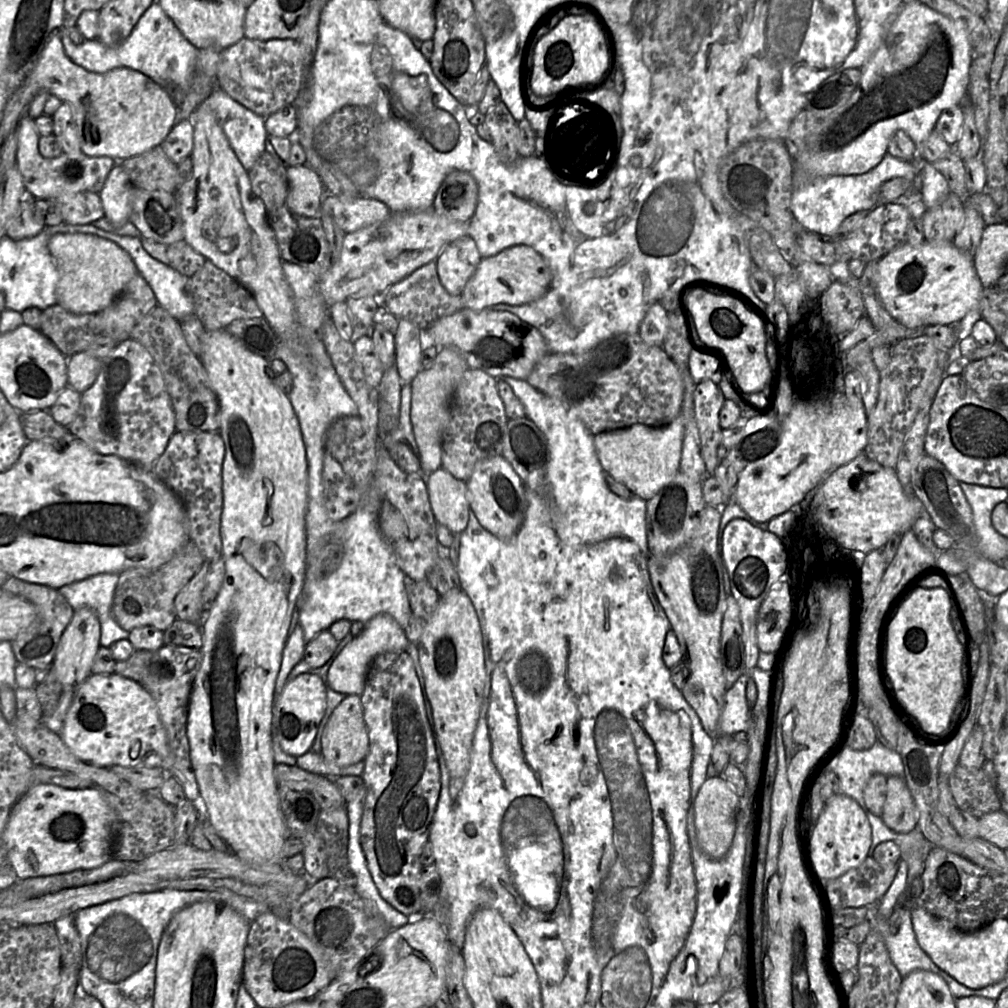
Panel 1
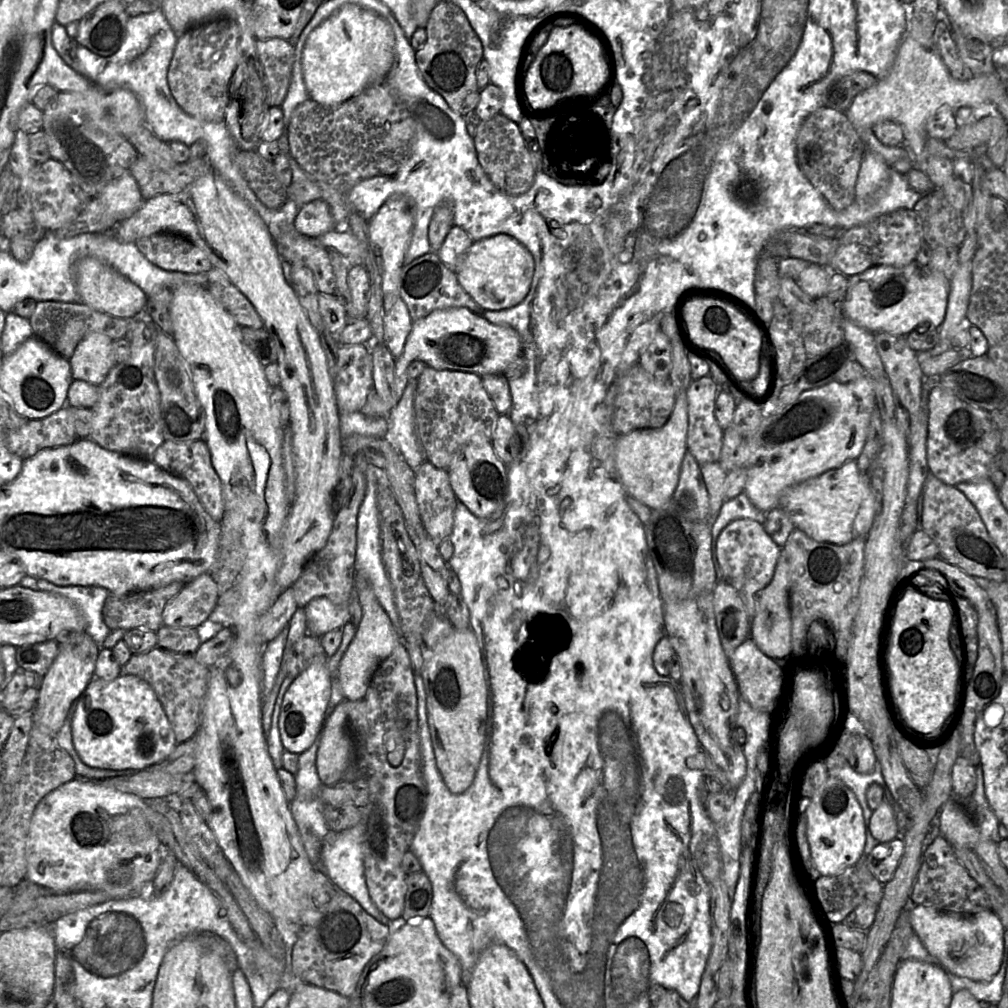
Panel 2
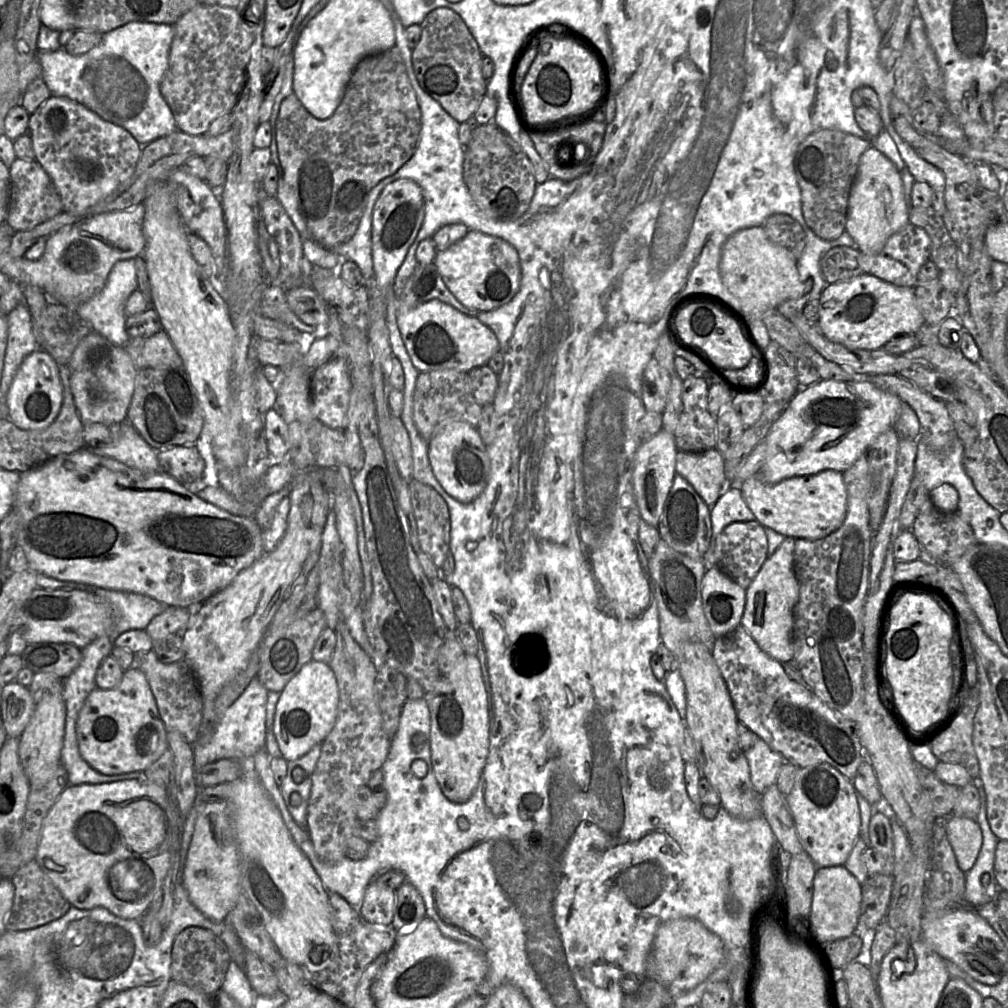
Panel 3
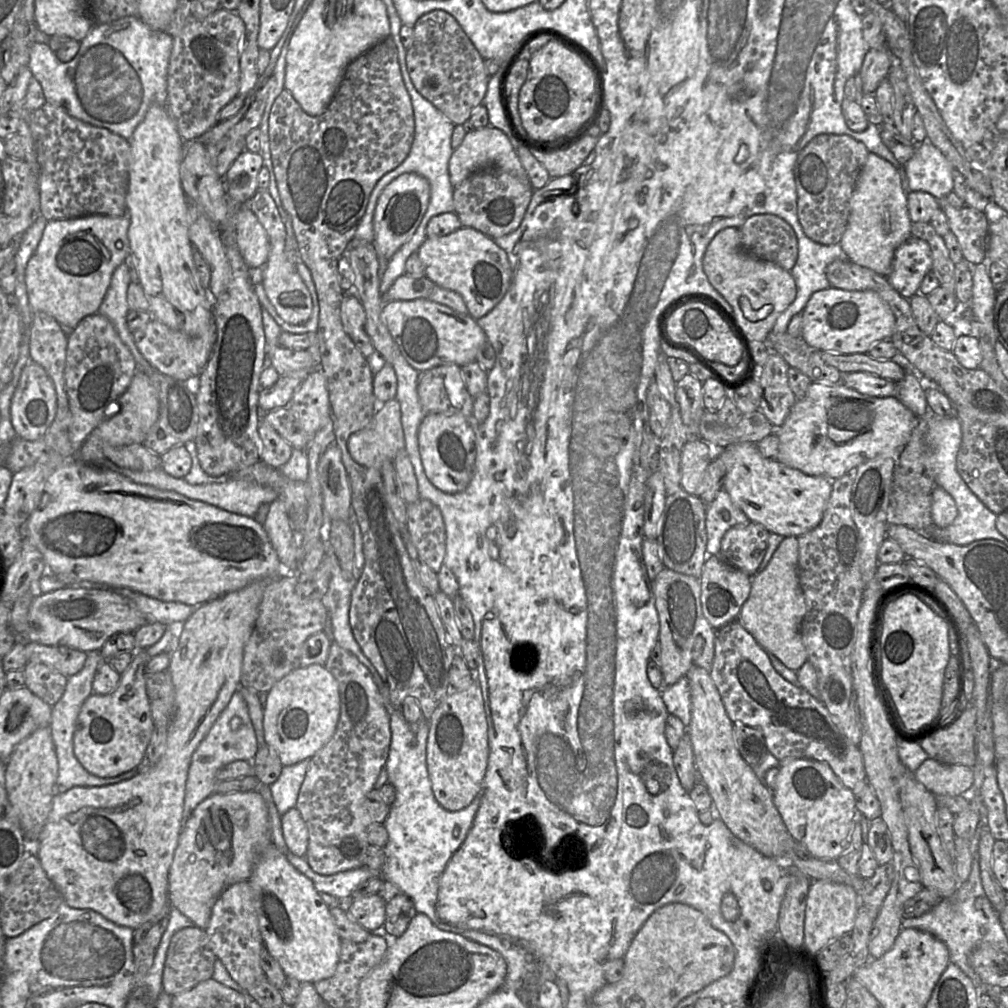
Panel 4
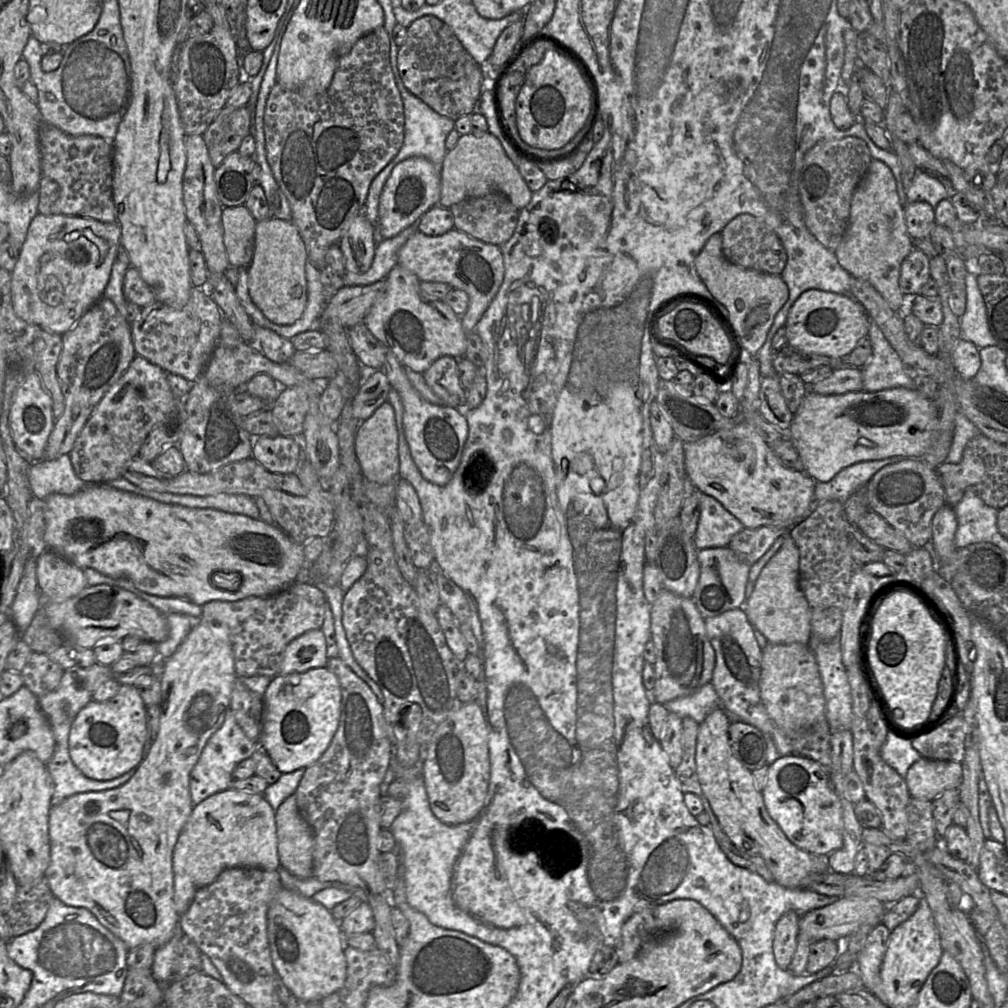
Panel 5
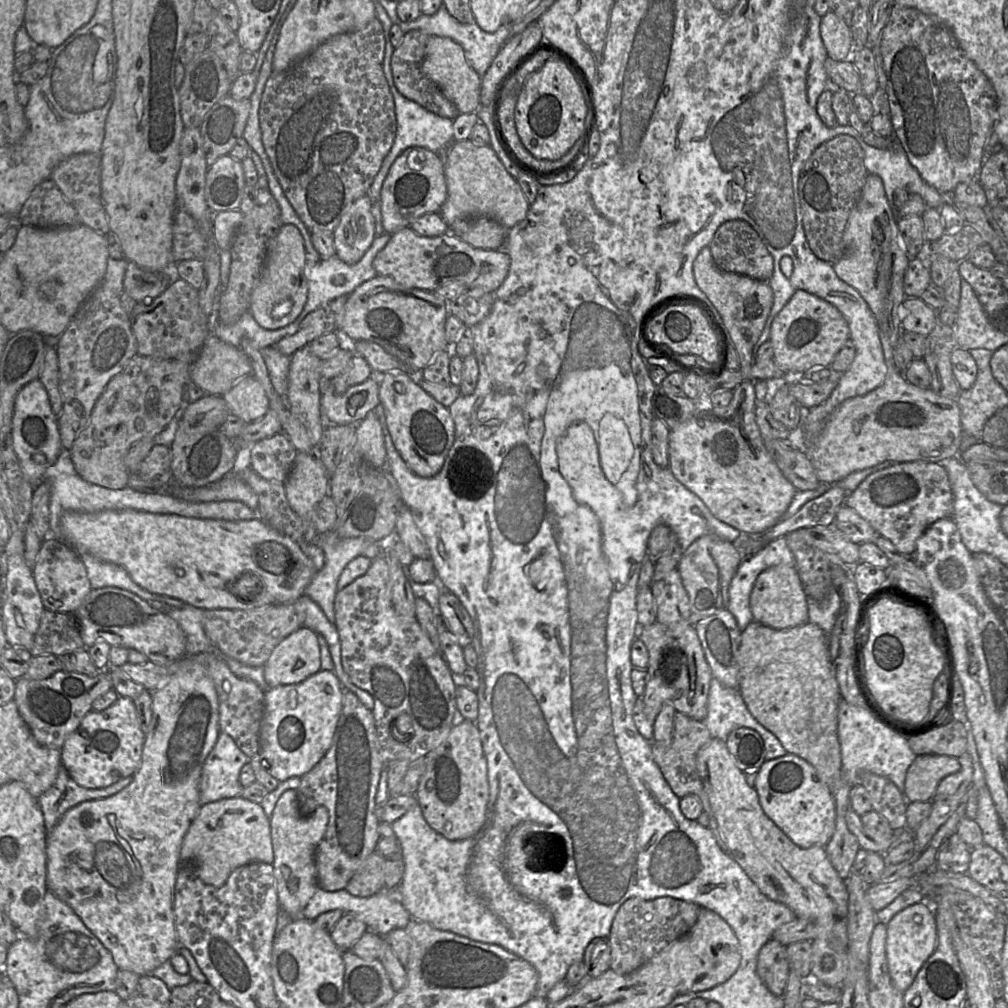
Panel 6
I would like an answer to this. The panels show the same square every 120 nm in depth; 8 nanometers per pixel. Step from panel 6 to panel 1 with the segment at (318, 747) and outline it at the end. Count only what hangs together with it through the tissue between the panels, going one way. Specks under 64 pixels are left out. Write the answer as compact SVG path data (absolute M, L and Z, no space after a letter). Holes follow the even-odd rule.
M315 672L302 673L287 681L273 708L272 731L282 749L295 757L310 752L327 702L325 683Z

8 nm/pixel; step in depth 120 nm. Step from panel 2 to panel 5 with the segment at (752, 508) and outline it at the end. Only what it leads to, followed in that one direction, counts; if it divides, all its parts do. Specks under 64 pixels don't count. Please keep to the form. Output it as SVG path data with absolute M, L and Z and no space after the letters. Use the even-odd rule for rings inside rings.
M699 495L700 518L693 536L699 549L728 546L744 525L712 496Z

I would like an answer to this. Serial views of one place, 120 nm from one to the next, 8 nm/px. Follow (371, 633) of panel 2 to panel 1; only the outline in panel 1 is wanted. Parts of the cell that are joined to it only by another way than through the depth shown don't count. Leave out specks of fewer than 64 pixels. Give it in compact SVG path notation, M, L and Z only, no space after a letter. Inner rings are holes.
M379 614L365 624L360 635L354 637L336 656L328 671L328 684L336 692L344 695L362 696L367 673L374 658L388 651L406 651L409 641L404 629L388 614Z

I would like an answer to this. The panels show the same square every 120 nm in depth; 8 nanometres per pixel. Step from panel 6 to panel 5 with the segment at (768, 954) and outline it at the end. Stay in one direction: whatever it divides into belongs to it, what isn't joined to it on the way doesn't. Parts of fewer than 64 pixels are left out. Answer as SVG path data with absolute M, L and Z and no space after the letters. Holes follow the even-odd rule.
M785 913L776 923L773 936L773 954L777 966L787 970L797 949L800 915Z

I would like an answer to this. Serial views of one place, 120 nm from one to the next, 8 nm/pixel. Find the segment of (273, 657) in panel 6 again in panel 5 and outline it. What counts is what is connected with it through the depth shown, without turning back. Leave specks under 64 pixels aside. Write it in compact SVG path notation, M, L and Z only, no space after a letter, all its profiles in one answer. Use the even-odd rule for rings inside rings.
M313 629L295 638L286 646L279 675L326 667L327 661L325 636L320 629Z

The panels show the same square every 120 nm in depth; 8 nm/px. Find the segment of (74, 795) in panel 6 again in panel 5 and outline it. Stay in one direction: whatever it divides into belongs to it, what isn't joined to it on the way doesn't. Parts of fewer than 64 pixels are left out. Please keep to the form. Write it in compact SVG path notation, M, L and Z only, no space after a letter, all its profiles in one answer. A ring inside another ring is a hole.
M72 723L52 725L55 737L55 750L51 760L46 764L54 782L51 806L60 804L67 797L89 791L113 789L130 780L136 769L112 780L94 780L86 777L73 763L69 755L69 733Z

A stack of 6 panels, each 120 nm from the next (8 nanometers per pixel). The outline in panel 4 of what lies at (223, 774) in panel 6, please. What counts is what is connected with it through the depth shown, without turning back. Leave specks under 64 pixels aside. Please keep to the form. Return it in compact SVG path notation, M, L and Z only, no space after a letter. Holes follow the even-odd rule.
M239 691L232 696L229 704L220 714L212 728L201 741L192 756L186 783L186 794L183 812L183 827L195 808L215 793L218 783L216 774L220 768L237 760L253 761L259 744L249 716L247 704Z

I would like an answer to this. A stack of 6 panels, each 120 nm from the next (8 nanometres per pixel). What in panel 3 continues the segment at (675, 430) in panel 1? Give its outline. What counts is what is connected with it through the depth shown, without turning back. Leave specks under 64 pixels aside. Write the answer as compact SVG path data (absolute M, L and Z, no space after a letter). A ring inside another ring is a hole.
M661 430L652 438L642 441L634 460L633 488L641 518L657 527L662 517L664 504L676 475L678 449L674 434Z

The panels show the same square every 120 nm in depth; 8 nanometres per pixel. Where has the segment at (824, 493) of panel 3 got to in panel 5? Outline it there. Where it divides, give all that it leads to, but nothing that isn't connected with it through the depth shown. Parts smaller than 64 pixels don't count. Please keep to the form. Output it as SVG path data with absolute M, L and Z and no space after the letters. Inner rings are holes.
M741 423L702 440L685 443L686 473L694 488L718 500L746 528L786 528L814 510L816 481L781 463L752 425Z

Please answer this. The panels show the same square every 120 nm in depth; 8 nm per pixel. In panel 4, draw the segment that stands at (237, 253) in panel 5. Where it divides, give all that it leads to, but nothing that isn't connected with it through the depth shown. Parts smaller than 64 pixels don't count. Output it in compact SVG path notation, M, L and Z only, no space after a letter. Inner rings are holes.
M244 204L236 217L237 244L242 257L250 268L262 267L270 252L267 232L257 216Z

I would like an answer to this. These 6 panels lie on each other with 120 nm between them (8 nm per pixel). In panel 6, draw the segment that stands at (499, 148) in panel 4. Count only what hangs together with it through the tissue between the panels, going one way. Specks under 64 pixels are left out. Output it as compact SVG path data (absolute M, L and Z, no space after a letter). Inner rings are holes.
M470 139L454 141L444 161L444 174L447 199L439 213L449 227L456 220L486 217L511 229L525 219L530 205L490 146L476 145Z

